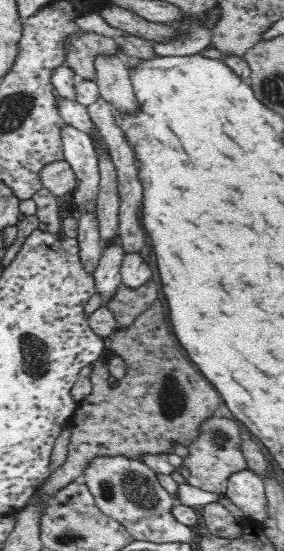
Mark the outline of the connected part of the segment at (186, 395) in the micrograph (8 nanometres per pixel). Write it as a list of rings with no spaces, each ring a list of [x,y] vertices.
[[[157,299],[148,310],[140,314],[130,326],[118,328],[109,337],[105,338],[105,348],[112,354],[122,357],[126,363],[126,375],[114,384],[108,385],[109,371],[106,364],[93,362],[94,370],[90,375],[92,393],[77,405],[72,416],[72,434],[67,451],[67,459],[57,468],[41,489],[36,493],[43,496],[52,494],[66,486],[68,482],[74,482],[82,476],[84,466],[88,460],[96,456],[120,455],[128,458],[137,458],[144,454],[161,455],[173,451],[172,444],[188,444],[198,434],[198,426],[206,418],[215,415],[215,410],[220,406],[220,396],[216,394],[214,385],[204,377],[197,366],[180,352],[180,344],[174,337],[172,328],[166,322],[164,306]]]

